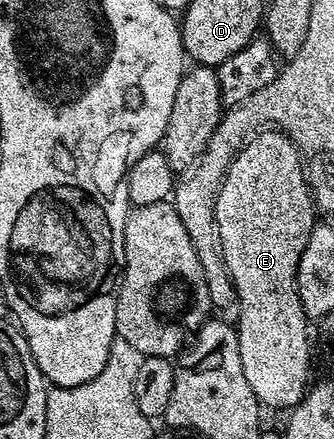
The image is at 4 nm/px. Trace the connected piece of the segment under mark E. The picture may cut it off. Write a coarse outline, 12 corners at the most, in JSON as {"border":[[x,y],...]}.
{"border":[[290,136],[244,143],[215,199],[260,405],[309,387],[297,266],[317,223]]}

